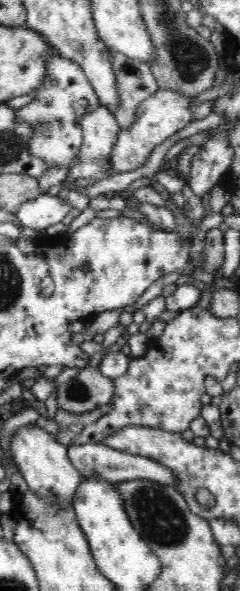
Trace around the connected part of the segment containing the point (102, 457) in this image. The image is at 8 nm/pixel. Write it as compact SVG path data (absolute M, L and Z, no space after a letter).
M89 441L83 445L67 446L67 455L75 469L82 475L83 478L99 478L107 480L111 483L122 481L133 481L138 479L149 479L151 481L163 483L171 486L177 481L175 471L161 465L159 462L151 460L142 455L131 454L129 452L119 451L112 447L107 447L101 442Z

